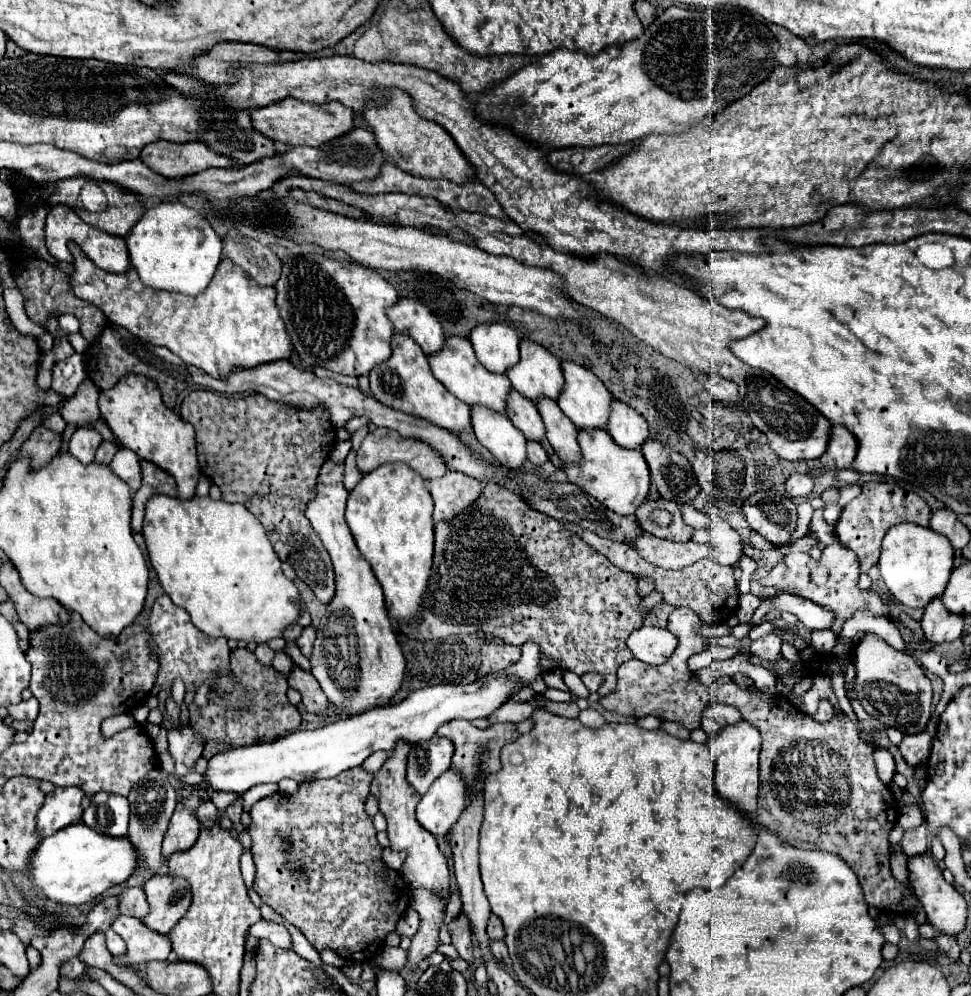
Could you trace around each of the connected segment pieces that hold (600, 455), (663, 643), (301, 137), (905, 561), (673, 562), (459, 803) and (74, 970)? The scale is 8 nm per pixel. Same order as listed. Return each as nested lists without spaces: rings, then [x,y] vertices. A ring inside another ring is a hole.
[[[584,429],[578,433],[578,443],[582,449],[580,465],[570,465],[566,469],[570,483],[576,483],[582,491],[596,497],[604,507],[618,515],[632,515],[636,507],[646,499],[650,491],[648,465],[638,449],[620,449],[606,431]]]
[[[642,625],[628,635],[626,645],[630,647],[636,659],[648,665],[660,665],[668,661],[668,657],[674,653],[678,639],[668,629]]]
[[[286,97],[278,103],[272,103],[264,109],[252,111],[252,123],[254,129],[260,131],[264,137],[272,141],[280,141],[286,145],[310,145],[320,147],[328,141],[334,141],[354,129],[354,111],[340,101],[330,101],[324,105],[316,103],[302,103],[298,99]]]
[[[900,523],[884,535],[878,567],[888,591],[896,601],[906,607],[922,609],[944,591],[952,573],[952,561],[954,549],[952,545],[948,545],[948,539],[944,535],[920,525]]]
[[[642,533],[640,541],[636,541],[634,547],[640,553],[640,557],[644,557],[646,561],[652,561],[654,565],[660,565],[664,569],[688,567],[688,565],[704,559],[706,551],[708,551],[706,545],[698,545],[694,541],[676,543],[676,541],[656,539],[646,533]]]
[[[448,769],[420,799],[416,807],[416,819],[434,837],[442,837],[458,821],[464,805],[464,783],[460,781],[460,777],[456,777],[456,773],[452,773],[452,769]]]
[[[72,957],[70,961],[62,963],[60,975],[66,977],[66,979],[80,979],[80,977],[86,977],[86,963],[80,961],[78,957]]]

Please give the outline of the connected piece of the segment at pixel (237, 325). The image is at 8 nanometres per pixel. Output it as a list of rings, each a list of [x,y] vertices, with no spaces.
[[[70,243],[74,271],[70,277],[76,297],[100,307],[106,317],[132,335],[162,345],[184,363],[204,369],[212,377],[228,379],[234,369],[254,369],[264,363],[288,359],[292,343],[276,307],[276,289],[258,287],[234,261],[222,259],[206,293],[188,297],[182,293],[148,289],[130,267],[122,275],[98,269],[76,243]]]

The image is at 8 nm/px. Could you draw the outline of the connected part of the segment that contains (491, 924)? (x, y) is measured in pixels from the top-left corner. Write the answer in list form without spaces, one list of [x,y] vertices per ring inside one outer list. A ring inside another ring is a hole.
[[[492,915],[490,921],[488,921],[488,937],[490,937],[492,941],[504,939],[504,927],[502,927],[502,921],[500,921],[496,915]]]

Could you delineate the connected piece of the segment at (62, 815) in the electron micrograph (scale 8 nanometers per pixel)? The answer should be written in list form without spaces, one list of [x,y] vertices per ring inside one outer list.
[[[56,787],[52,793],[48,793],[36,815],[38,837],[50,837],[68,825],[80,823],[82,797],[84,791],[78,787]]]

